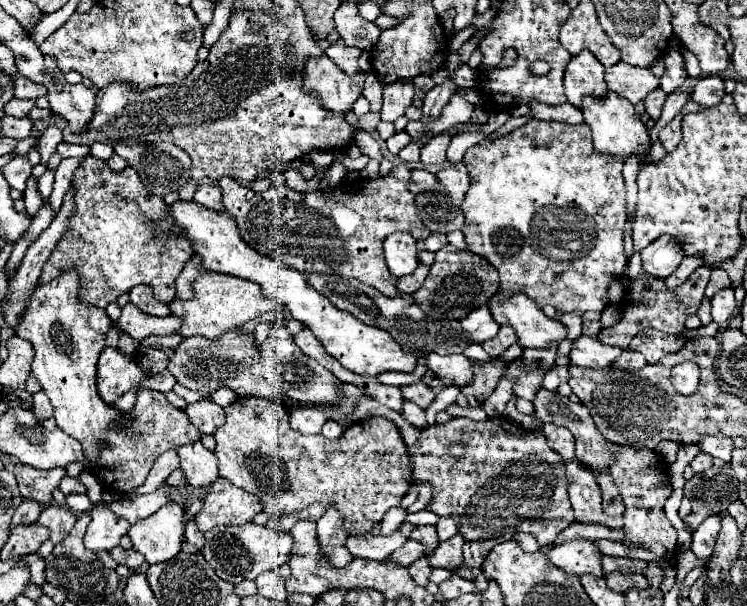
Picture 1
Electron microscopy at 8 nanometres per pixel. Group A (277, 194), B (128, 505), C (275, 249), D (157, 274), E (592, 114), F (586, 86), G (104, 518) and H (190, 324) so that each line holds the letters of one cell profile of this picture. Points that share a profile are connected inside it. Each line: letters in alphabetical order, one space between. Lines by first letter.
A C
B
D
E
F
G
H

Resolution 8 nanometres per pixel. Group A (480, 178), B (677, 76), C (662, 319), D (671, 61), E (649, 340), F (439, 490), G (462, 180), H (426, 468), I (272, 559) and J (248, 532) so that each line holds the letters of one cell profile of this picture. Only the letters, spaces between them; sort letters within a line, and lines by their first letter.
A
B D
C
E
F H
G
I J

